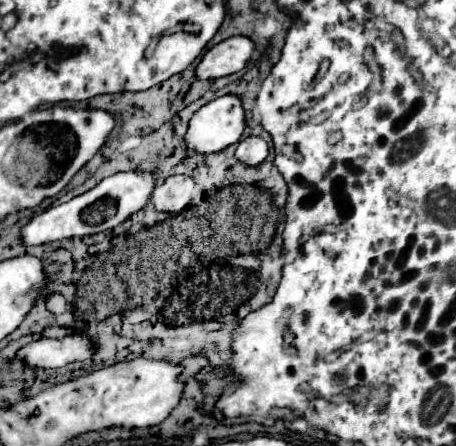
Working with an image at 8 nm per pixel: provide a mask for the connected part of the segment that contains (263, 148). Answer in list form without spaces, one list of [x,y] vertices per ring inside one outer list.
[[[249,136],[239,142],[237,146],[237,160],[241,160],[245,166],[259,166],[269,154],[269,146],[263,138],[259,136]]]

